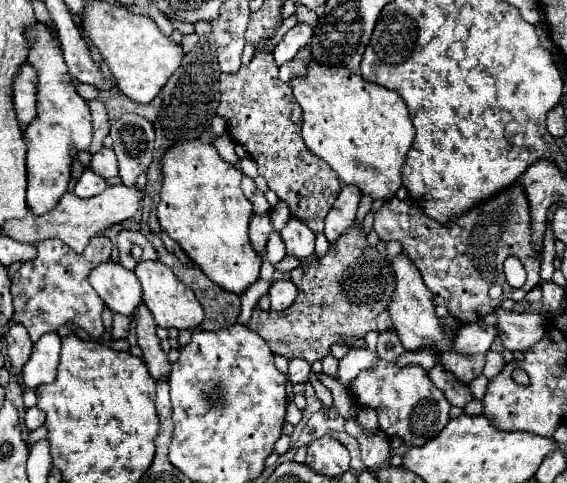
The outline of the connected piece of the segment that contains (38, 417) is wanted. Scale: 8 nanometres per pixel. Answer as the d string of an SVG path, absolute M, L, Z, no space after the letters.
M31 407L27 409L27 415L25 415L25 425L29 431L35 431L37 427L41 427L45 423L45 413L39 409L39 407Z

